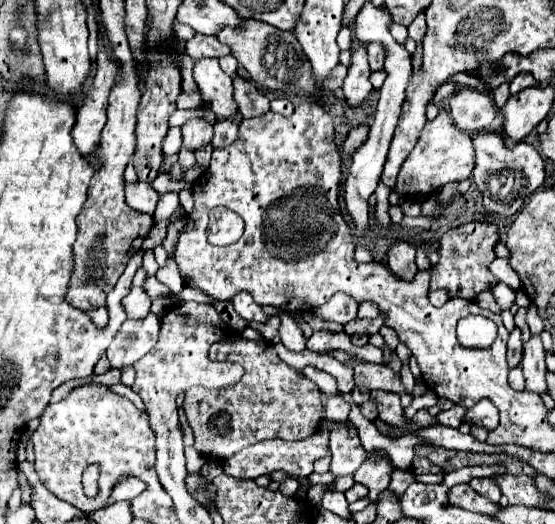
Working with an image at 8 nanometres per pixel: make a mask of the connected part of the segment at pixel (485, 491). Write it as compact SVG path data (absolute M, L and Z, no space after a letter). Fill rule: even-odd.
M476 478L476 480L470 482L470 488L472 488L476 494L480 494L480 496L492 500L492 502L498 502L500 496L502 496L502 494L500 494L500 488L496 486L496 482L494 482L492 478L484 478L484 480Z

